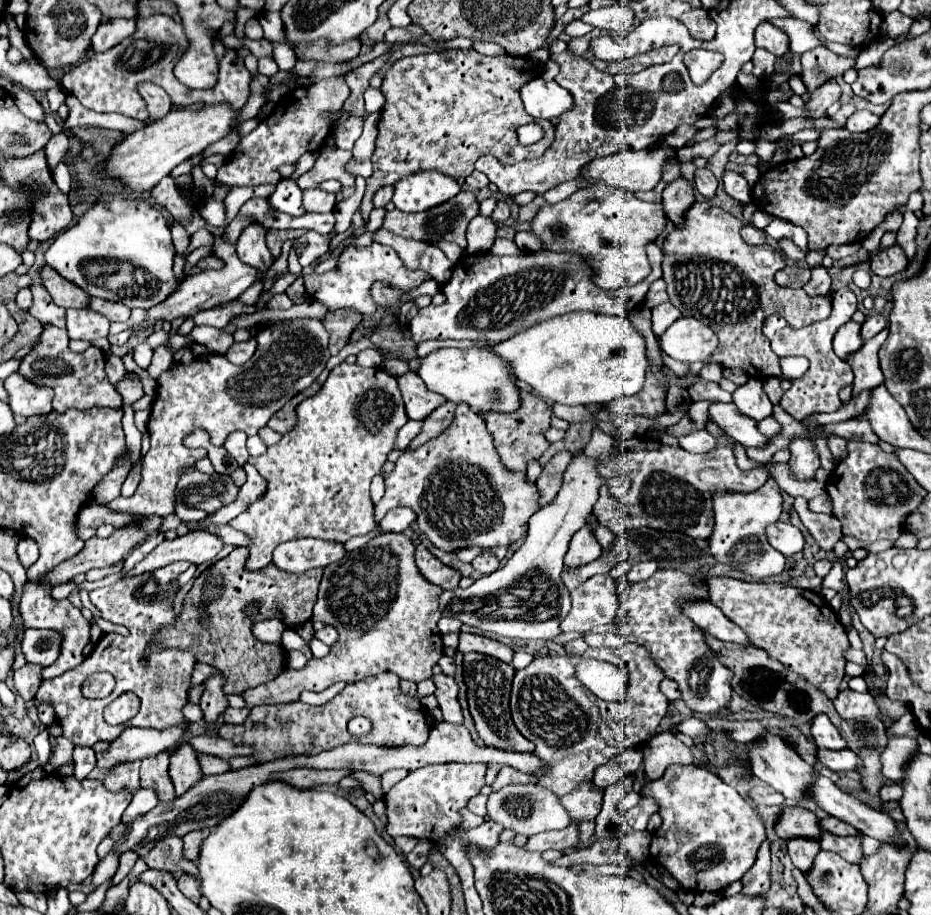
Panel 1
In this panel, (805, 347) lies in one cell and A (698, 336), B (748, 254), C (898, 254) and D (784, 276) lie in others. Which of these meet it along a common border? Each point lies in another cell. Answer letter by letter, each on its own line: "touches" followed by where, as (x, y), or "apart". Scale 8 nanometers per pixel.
A: apart
B: touches (791, 326)
C: apart
D: apart

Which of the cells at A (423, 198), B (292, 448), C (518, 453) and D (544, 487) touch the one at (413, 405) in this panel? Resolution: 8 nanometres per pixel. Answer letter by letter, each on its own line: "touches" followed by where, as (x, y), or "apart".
A: apart
B: touches (402, 399)
C: apart
D: apart

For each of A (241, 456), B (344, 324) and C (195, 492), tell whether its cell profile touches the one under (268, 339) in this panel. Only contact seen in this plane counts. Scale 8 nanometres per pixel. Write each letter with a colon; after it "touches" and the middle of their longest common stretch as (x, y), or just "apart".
A: touches (235, 430)
B: touches (328, 337)
C: touches (178, 482)

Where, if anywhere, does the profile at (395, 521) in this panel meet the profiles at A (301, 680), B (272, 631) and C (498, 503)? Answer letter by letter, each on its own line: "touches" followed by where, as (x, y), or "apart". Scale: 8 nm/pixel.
A: touches (392, 531)
B: apart
C: touches (401, 506)

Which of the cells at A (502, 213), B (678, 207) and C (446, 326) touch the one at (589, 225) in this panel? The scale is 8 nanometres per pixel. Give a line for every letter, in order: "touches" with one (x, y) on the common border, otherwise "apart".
A: apart
B: touches (663, 209)
C: touches (592, 271)

